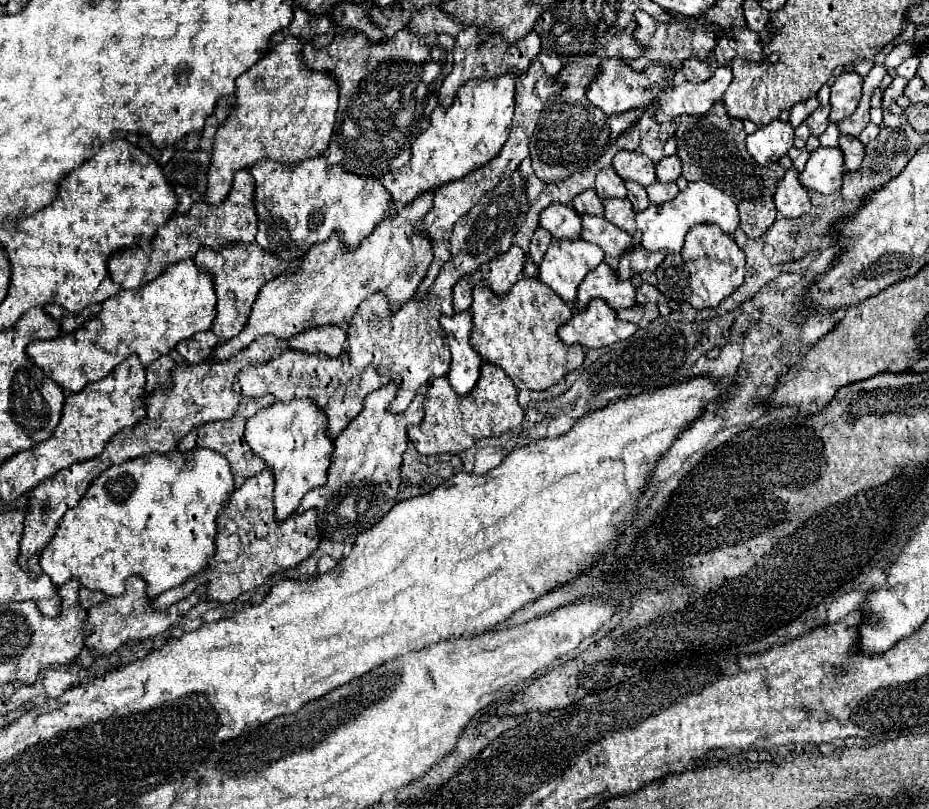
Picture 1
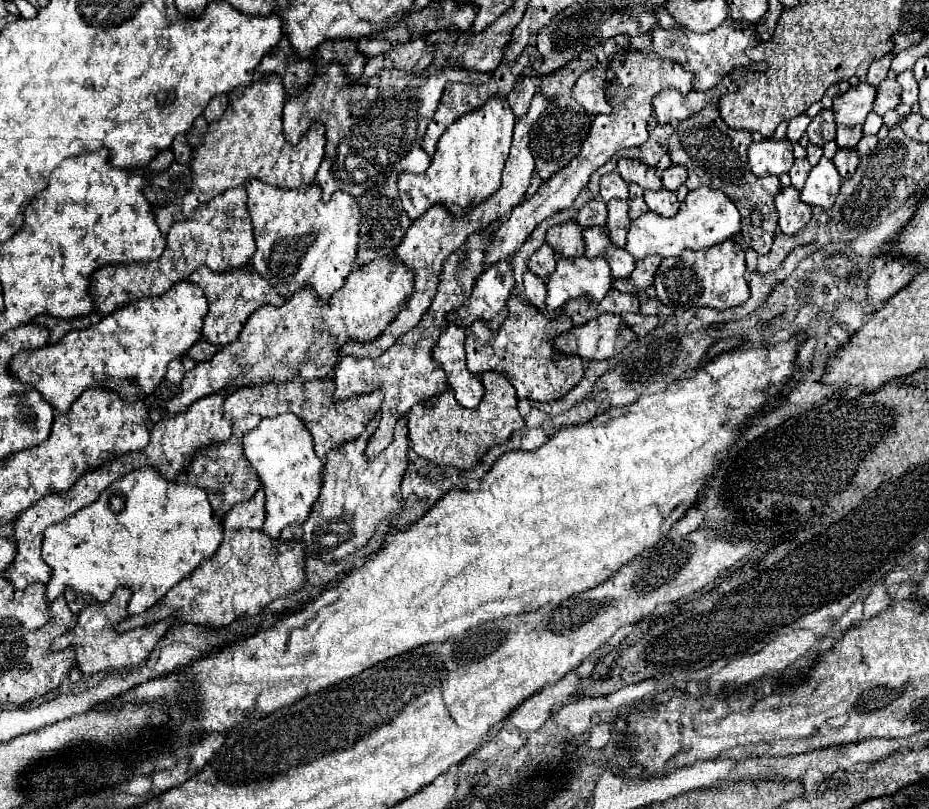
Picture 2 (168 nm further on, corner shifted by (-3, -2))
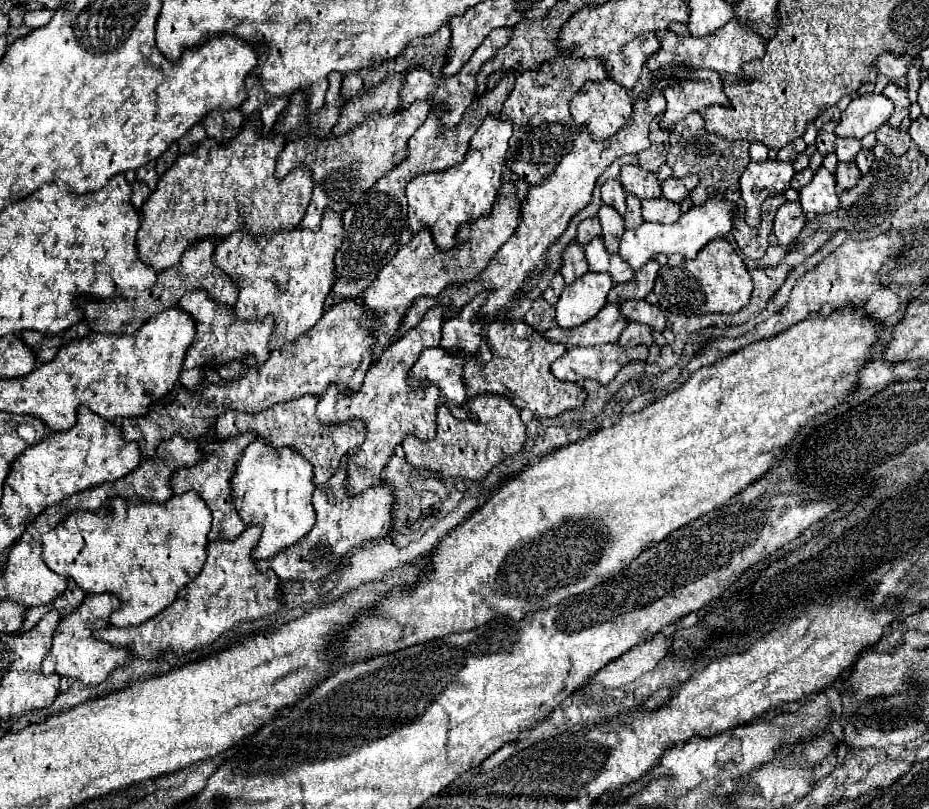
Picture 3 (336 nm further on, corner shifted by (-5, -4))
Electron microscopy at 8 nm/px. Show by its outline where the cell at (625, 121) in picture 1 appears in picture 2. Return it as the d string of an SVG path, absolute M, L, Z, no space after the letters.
M627 52L627 58L623 64L611 64L607 72L609 80L617 78L617 82L611 82L611 92L607 94L607 102L611 102L613 112L611 114L597 114L591 122L589 136L583 140L581 154L577 154L559 174L553 174L547 182L543 182L537 190L537 194L529 200L525 200L521 206L517 206L511 214L509 220L503 220L499 230L495 232L495 238L491 238L491 246L485 252L483 266L489 268L495 262L509 260L517 250L525 244L529 234L549 216L555 212L561 212L565 208L571 208L579 192L587 186L591 174L601 168L617 150L621 148L631 148L631 146L641 146L647 140L647 120L653 116L653 104L651 100L665 88L677 88L681 94L687 94L691 90L691 80L693 74L685 72L679 64L673 64L669 60L661 60L655 54L643 56L641 52Z

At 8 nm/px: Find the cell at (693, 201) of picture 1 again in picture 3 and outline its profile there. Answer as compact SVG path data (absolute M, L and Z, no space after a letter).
M709 196L705 204L691 206L687 212L681 214L681 218L675 224L653 224L653 222L643 222L639 228L627 230L621 238L619 246L619 256L633 268L639 270L647 260L651 260L655 254L681 254L685 258L697 256L697 252L711 240L715 238L725 238L737 218L737 206L721 196Z

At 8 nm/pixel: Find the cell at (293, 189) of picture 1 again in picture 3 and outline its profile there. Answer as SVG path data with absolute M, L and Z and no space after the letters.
M327 210L319 232L297 226L287 232L253 236L241 228L217 244L213 262L239 284L235 314L247 320L263 318L267 314L275 318L269 342L271 350L301 336L323 316L325 298L335 284L335 254L345 238L341 218L339 212Z

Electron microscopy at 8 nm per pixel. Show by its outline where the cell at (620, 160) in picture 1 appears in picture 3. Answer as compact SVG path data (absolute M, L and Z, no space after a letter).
M623 164L619 180L627 188L627 192L635 194L637 198L659 198L661 196L661 186L659 186L657 176L643 170L641 166Z

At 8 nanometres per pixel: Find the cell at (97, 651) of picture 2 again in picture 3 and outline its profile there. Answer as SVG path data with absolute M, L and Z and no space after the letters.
M87 594L85 600L81 602L81 606L61 620L61 624L55 632L55 638L53 638L53 646L43 660L41 672L43 674L53 674L55 672L59 676L79 680L87 686L97 686L115 668L121 668L131 658L131 648L113 646L109 642L93 638L93 630L109 626L109 616L111 616L111 612L119 610L119 606L121 606L121 600L113 594Z

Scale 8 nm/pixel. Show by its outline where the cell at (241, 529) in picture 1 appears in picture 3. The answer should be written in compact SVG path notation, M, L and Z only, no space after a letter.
M249 524L235 540L213 540L207 546L207 560L201 572L189 586L185 586L177 594L177 600L171 606L167 606L161 614L143 622L141 626L107 626L103 630L93 632L93 636L115 646L129 646L135 656L155 658L167 648L173 648L175 652L199 650L231 632L237 624L279 612L283 606L279 578L273 570L257 570L255 558L251 556L257 546L257 540L259 526L255 524Z

